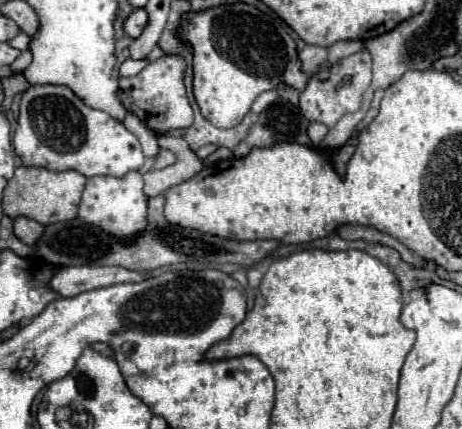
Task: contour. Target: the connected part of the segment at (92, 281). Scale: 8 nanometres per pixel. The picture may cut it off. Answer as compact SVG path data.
M62 267L56 271L48 287L52 287L60 297L74 297L84 291L98 287L108 287L116 283L136 283L148 279L148 273L128 271L122 267Z

